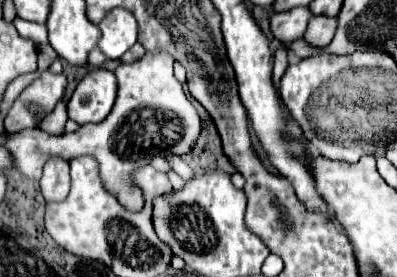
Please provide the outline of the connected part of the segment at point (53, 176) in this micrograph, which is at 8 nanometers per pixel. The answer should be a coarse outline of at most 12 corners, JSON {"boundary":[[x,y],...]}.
{"boundary":[[47,160],[39,180],[47,202],[61,202],[69,194],[69,164]]}

